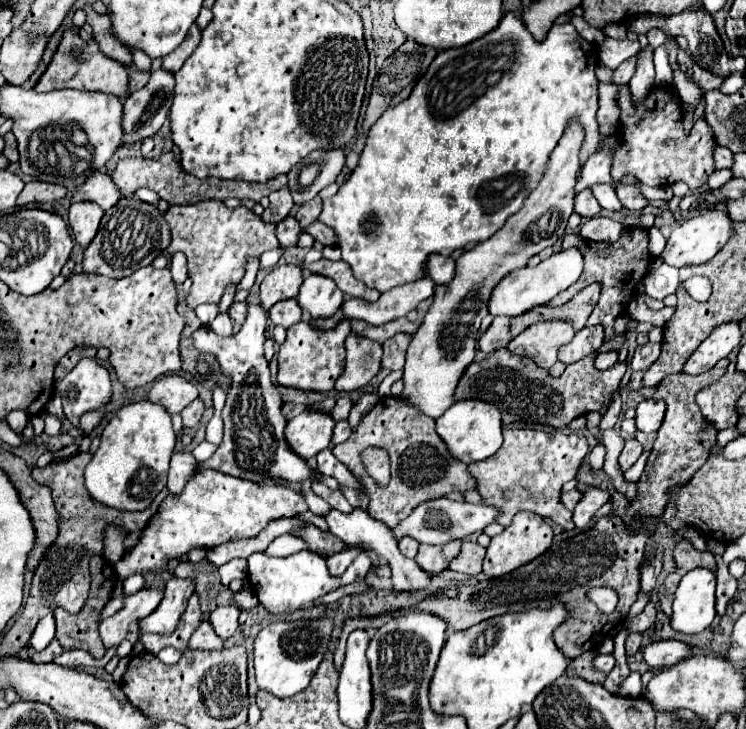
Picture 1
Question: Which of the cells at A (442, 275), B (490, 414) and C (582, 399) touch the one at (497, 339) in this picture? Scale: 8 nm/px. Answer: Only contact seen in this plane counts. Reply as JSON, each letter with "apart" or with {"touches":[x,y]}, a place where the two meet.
{"A":"apart","B":"apart","C":{"touches":[492,352]}}

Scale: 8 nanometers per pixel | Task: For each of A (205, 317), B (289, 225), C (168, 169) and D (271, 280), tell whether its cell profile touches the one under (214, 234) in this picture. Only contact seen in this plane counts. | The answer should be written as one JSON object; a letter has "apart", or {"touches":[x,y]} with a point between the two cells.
{"A":{"touches":[206,303]},"B":{"touches":[276,236]},"C":{"touches":[197,202]},"D":"apart"}

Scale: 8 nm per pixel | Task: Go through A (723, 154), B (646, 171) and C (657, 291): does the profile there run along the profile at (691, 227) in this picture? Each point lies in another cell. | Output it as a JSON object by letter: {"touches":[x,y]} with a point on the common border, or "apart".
{"A":"apart","B":"apart","C":{"touches":[671,266]}}

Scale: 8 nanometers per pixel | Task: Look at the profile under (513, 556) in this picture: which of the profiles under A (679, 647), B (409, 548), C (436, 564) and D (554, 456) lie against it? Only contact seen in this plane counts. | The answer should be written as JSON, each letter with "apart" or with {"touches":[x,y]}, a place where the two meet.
{"A":"apart","B":"apart","C":"apart","D":{"touches":[529,511]}}

